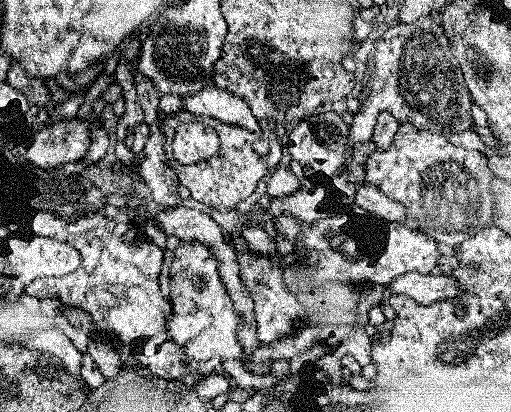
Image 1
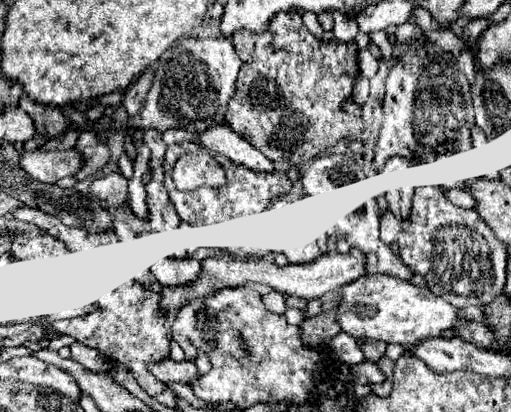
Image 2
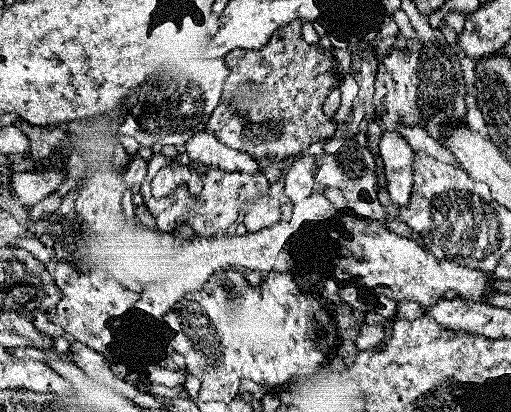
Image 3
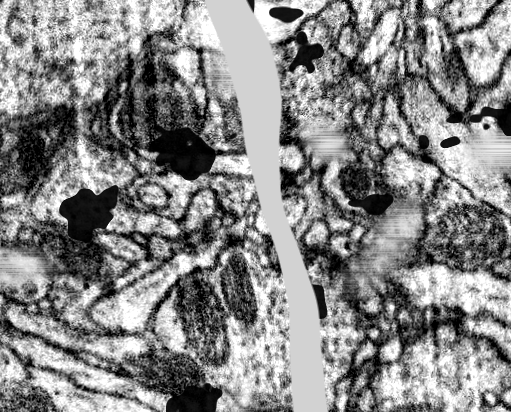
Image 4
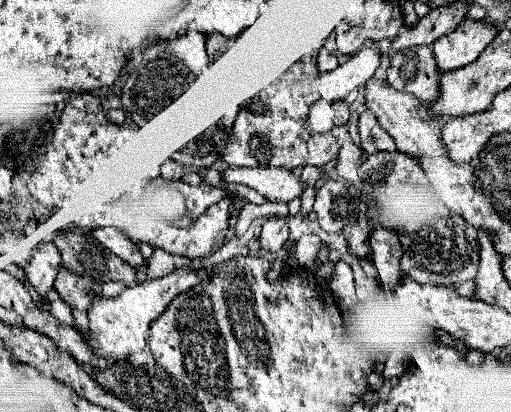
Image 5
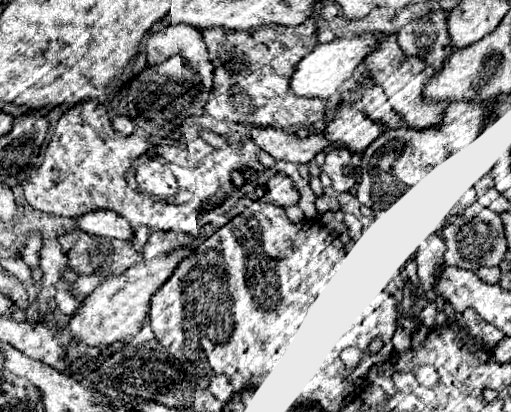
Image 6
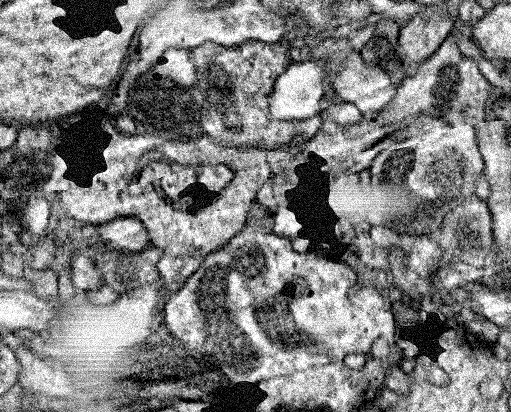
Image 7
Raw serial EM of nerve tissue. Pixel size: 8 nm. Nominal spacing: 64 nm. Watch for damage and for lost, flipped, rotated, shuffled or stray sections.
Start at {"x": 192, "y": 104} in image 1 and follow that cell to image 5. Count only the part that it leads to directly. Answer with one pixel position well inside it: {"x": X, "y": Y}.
{"x": 281, "y": 186}

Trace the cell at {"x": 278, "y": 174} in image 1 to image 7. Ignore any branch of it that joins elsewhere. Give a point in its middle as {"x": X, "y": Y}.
{"x": 290, "y": 223}

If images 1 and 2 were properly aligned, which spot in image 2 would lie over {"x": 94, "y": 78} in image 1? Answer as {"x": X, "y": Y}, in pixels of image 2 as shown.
{"x": 104, "y": 103}

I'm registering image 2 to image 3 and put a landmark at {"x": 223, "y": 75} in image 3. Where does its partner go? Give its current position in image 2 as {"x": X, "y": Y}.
{"x": 232, "y": 62}

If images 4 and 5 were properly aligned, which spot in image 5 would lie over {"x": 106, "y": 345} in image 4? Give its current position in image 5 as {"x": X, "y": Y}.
{"x": 108, "y": 357}

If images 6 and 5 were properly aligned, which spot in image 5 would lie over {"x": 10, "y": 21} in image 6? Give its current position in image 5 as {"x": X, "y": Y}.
{"x": 4, "y": 15}

